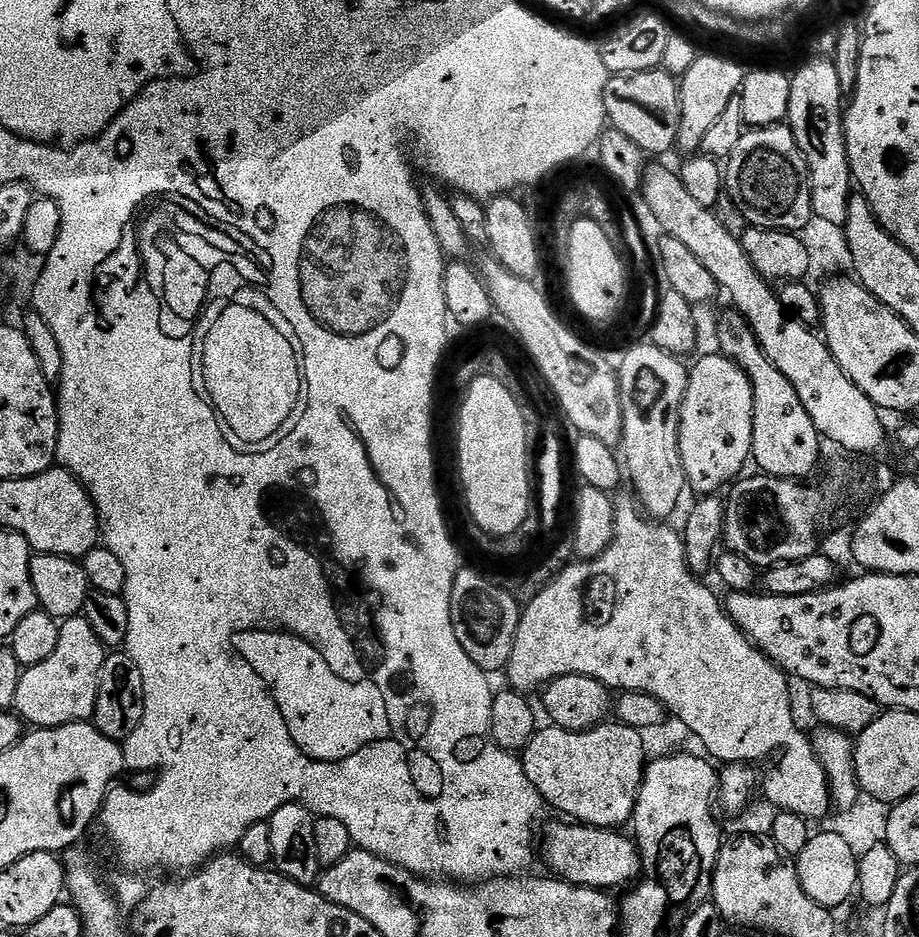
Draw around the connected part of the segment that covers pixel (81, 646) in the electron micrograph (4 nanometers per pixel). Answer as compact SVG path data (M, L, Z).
M82 614L63 621L54 654L50 654L46 662L24 668L14 705L20 719L36 728L57 728L91 721L96 715L98 682L105 655L104 643Z

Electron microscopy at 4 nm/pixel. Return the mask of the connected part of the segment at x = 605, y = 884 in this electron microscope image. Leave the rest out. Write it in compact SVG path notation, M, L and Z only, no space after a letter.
M579 822L564 823L568 824L552 824L544 832L544 856L559 879L567 880L569 884L583 884L585 888L613 890L623 884L631 885L641 875L640 850L631 835L623 836L623 831L610 828L590 828Z

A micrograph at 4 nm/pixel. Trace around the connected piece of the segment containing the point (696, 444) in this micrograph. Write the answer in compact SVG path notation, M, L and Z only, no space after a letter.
M723 354L715 355L704 356L696 365L691 365L680 411L682 466L688 488L700 492L696 494L701 497L719 493L719 488L727 489L745 471L744 463L749 463L752 455L752 383L734 361Z

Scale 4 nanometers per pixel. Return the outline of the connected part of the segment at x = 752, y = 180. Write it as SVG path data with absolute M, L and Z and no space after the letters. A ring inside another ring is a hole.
M787 123L745 131L734 154L726 161L726 195L753 228L800 234L808 223L813 223L812 176Z

